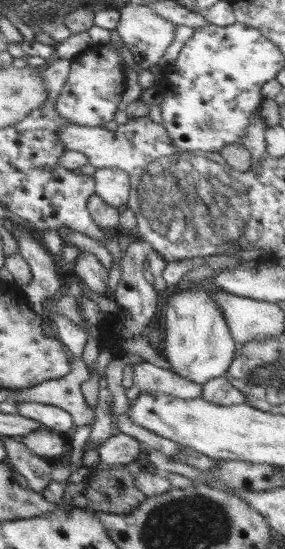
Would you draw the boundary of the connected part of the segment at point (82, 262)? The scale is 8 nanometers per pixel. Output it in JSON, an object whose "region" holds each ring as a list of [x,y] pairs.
{"region":[[[82,251],[74,262],[73,274],[83,281],[93,292],[99,296],[110,298],[107,290],[107,280],[109,280],[109,270],[99,262],[97,256],[89,251]]]}

